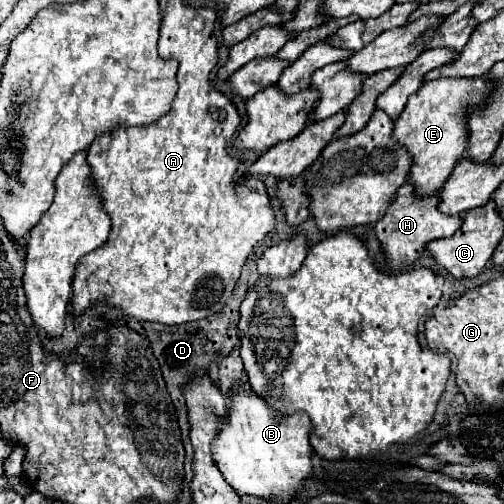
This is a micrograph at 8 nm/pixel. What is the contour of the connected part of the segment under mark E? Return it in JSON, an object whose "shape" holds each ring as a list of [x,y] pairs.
{"shape":[[[436,78],[436,80],[424,82],[424,86],[408,98],[406,108],[394,122],[392,138],[400,146],[404,146],[412,158],[412,168],[410,168],[408,180],[414,184],[416,196],[436,194],[442,188],[442,184],[446,182],[446,178],[452,174],[458,160],[462,160],[466,156],[466,136],[468,136],[466,110],[488,94],[490,94],[490,82],[486,78]]]}

